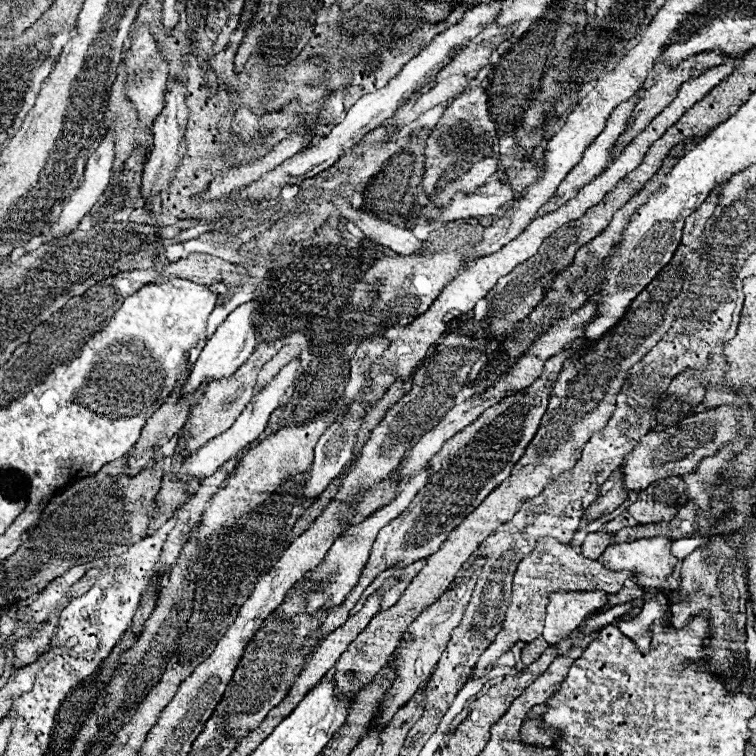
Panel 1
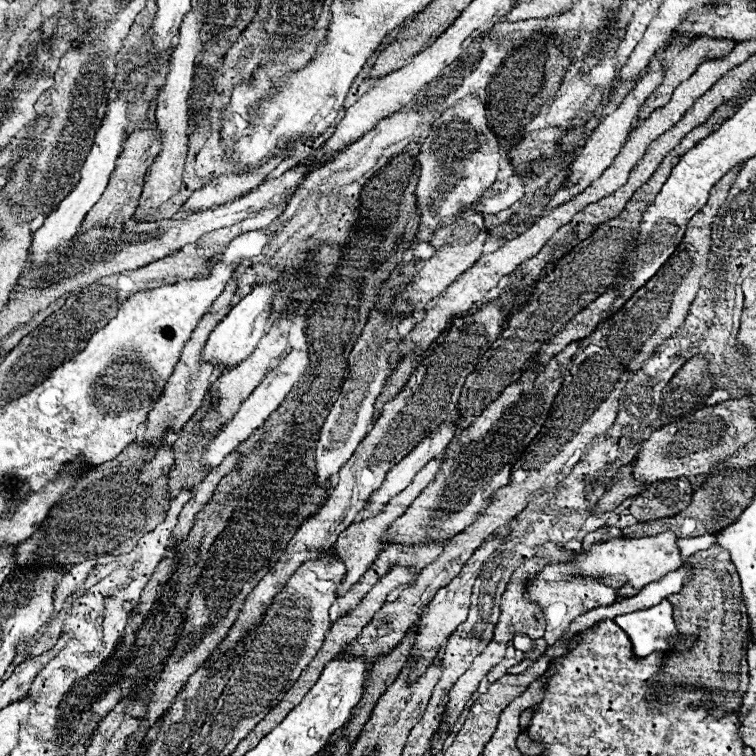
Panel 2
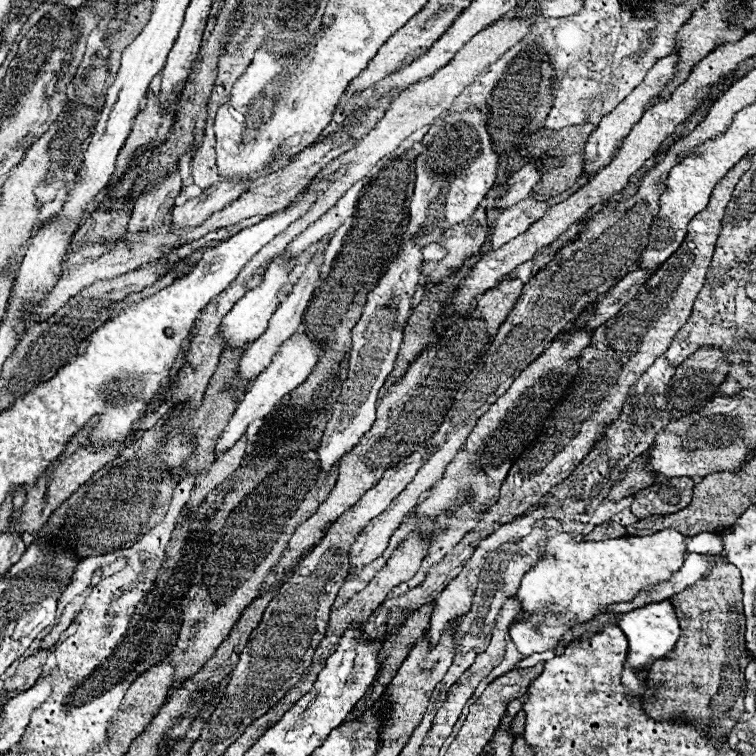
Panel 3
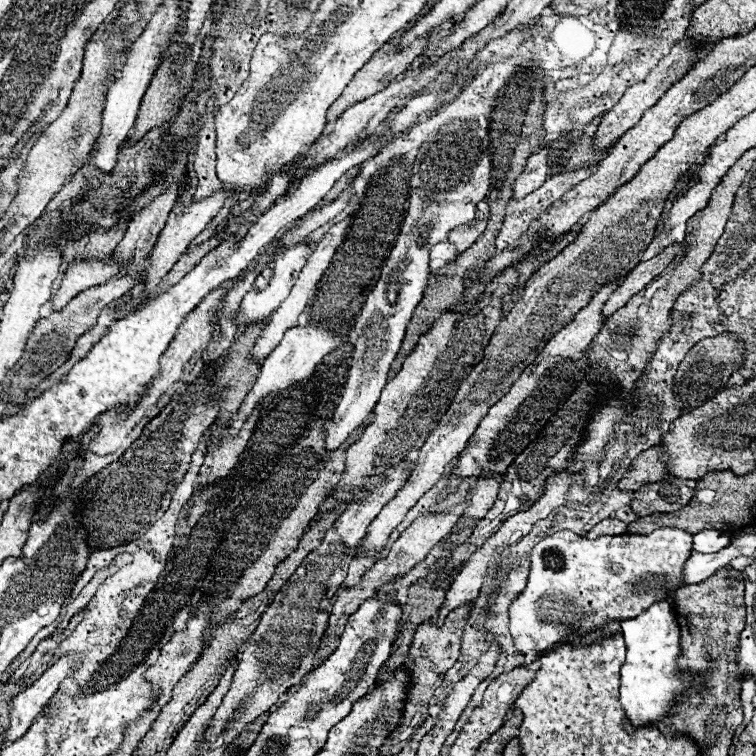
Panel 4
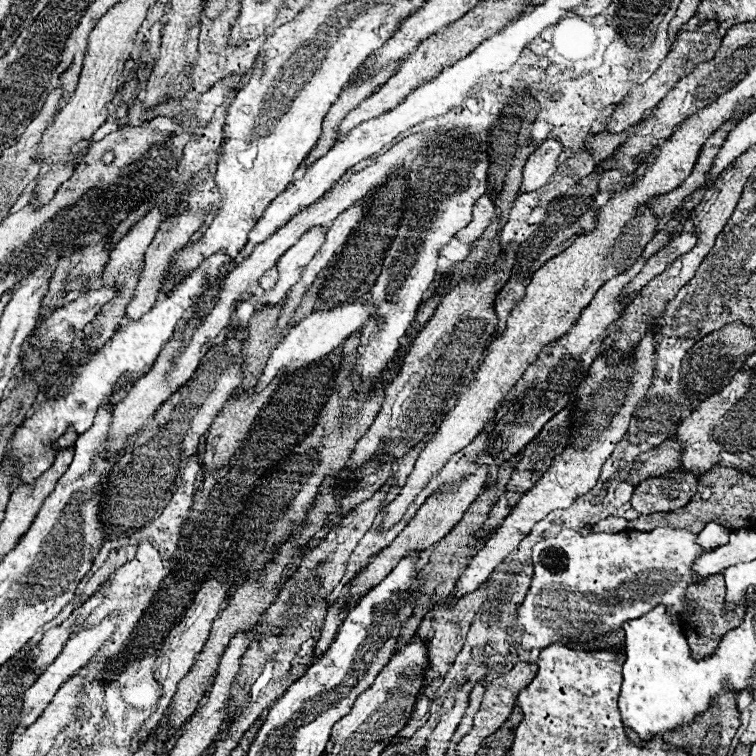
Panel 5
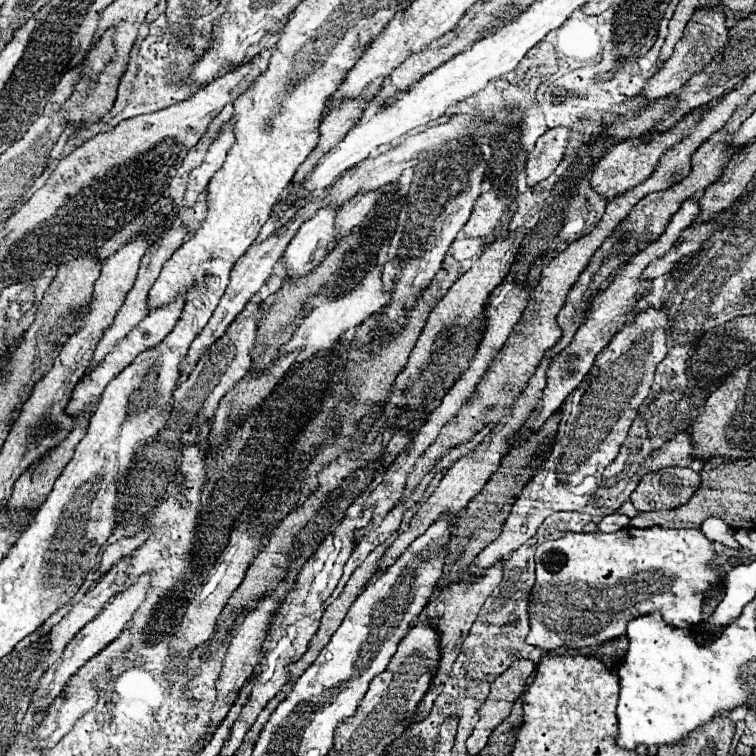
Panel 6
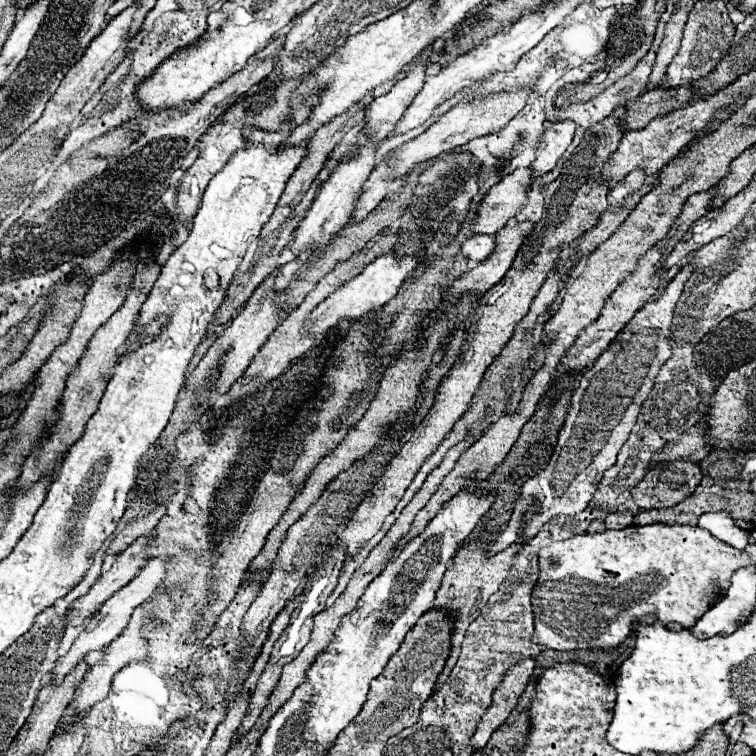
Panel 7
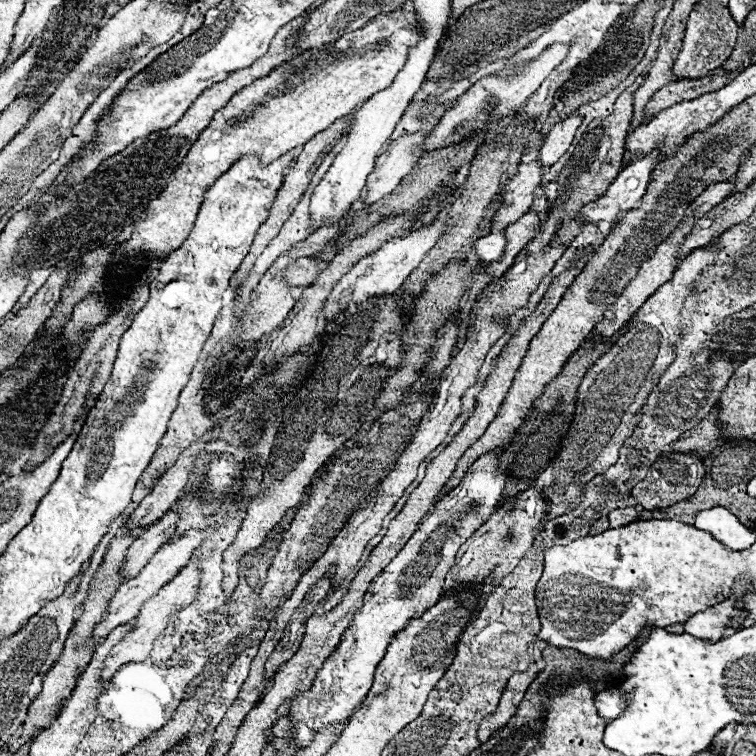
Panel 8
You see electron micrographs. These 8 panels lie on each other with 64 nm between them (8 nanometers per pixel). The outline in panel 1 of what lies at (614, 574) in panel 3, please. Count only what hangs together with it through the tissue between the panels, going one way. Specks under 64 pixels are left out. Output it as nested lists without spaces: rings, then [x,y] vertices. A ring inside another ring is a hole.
[[[656,536],[656,538],[640,538],[634,542],[622,542],[622,544],[610,544],[600,556],[598,562],[602,566],[610,566],[612,570],[628,570],[632,572],[632,578],[642,586],[666,586],[666,578],[674,572],[674,566],[680,562],[678,558],[672,556],[670,552],[672,538]],[[562,590],[548,596],[544,640],[548,644],[560,642],[574,630],[590,612],[606,606],[608,592],[602,590]]]

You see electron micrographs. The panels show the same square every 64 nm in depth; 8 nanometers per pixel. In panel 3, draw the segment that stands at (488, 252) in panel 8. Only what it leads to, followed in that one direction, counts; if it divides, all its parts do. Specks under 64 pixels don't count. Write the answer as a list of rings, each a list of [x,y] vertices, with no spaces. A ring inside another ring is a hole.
[[[432,243],[422,249],[422,254],[425,260],[440,260],[442,256],[446,256],[446,250],[440,244]]]

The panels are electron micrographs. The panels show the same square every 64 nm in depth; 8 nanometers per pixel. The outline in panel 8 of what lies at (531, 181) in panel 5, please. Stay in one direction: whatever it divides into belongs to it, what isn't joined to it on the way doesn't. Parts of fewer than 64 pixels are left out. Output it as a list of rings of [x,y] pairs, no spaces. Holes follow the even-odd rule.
[[[574,114],[568,116],[566,120],[562,120],[560,124],[556,124],[550,130],[550,134],[546,136],[544,146],[540,148],[538,160],[544,166],[552,166],[554,162],[558,162],[558,158],[562,154],[566,154],[566,150],[570,148],[572,140],[574,140],[574,134],[580,128],[580,124],[582,124],[582,116],[574,116]]]

